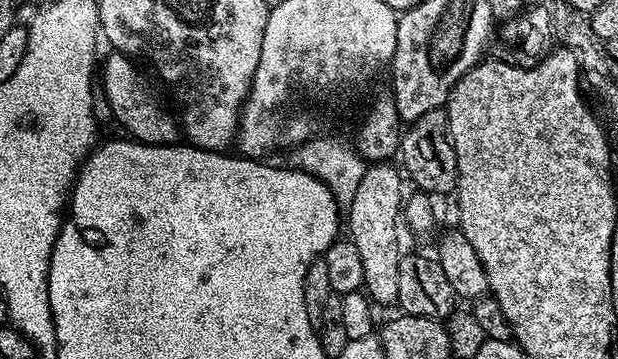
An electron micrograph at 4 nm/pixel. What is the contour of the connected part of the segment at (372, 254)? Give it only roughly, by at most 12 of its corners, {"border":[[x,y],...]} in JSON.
{"border":[[370,163],[345,212],[371,304],[397,304],[402,179]]}

